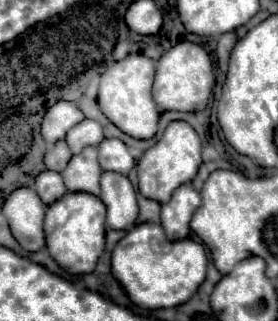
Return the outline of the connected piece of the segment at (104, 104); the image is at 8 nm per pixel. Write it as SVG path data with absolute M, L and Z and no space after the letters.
M133 53L123 61L113 63L103 75L99 85L99 107L103 115L117 125L123 133L135 139L151 139L157 133L159 111L151 95L151 85L155 77L155 61L143 53Z

